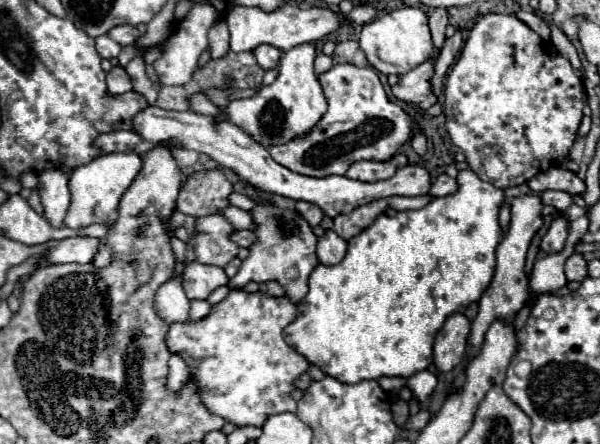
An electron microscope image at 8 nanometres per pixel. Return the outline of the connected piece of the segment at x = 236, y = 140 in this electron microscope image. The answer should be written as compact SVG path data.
M147 106L145 110L137 112L133 116L133 132L151 142L151 144L165 144L185 150L195 150L211 156L217 160L223 168L231 168L235 174L239 174L243 180L247 180L251 186L287 196L293 200L305 200L323 210L323 214L335 218L339 214L349 214L351 210L375 200L375 198L387 198L387 196L423 196L429 192L431 180L429 172L423 166L401 166L391 178L383 182L351 182L347 176L325 176L325 178L311 178L303 174L295 174L287 170L285 166L279 166L263 148L259 142L255 142L247 132L243 132L239 126L235 126L229 120L213 120L213 116L203 116L197 112L173 112L163 110L157 106Z

